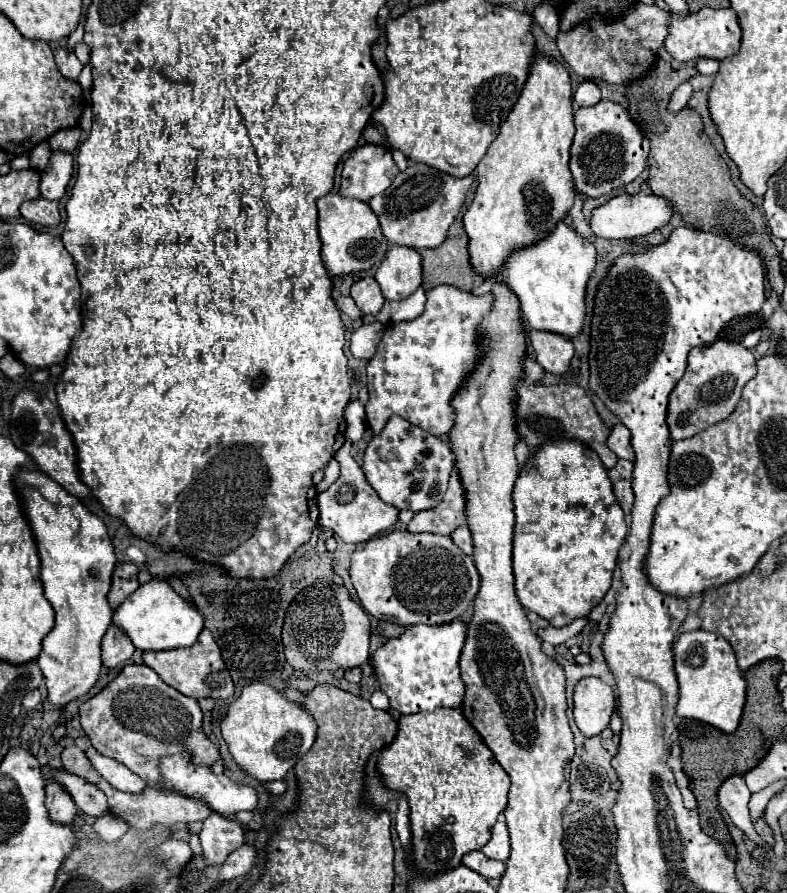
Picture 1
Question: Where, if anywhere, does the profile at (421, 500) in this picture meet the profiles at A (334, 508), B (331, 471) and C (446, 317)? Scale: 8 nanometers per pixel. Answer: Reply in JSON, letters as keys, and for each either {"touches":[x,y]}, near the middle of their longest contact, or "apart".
{"A":{"touches":[376,491]},"B":"apart","C":{"touches":[408,422]}}

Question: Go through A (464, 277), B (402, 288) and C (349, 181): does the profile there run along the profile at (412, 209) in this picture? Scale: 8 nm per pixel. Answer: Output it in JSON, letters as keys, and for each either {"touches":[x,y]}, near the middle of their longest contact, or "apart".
{"A":{"touches":[442,241]},"B":{"touches":[405,246]},"C":{"touches":[387,188]}}

